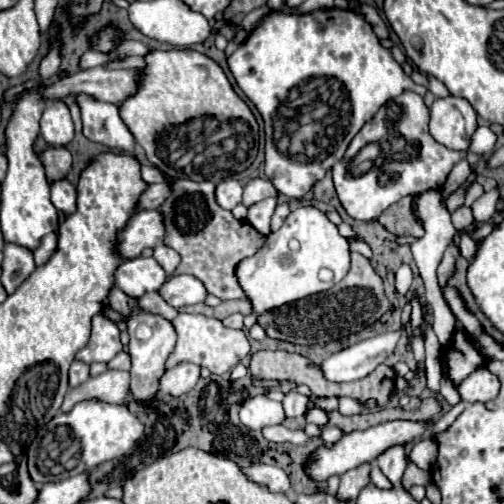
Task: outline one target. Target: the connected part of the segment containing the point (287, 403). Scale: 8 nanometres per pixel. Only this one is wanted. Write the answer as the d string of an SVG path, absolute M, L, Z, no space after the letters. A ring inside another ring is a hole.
M286 393L282 405L284 405L284 413L286 413L286 419L294 419L294 417L302 417L304 411L306 411L306 403L308 399L300 393Z

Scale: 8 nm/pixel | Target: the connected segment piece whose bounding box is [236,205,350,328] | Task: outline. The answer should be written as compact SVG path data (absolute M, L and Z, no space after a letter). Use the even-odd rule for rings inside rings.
M312 205L292 211L284 225L266 237L262 249L252 257L242 259L236 267L238 283L252 305L252 313L244 317L244 325L251 328L266 311L330 289L346 277L348 269L350 243L338 233L338 227L328 219L328 215Z

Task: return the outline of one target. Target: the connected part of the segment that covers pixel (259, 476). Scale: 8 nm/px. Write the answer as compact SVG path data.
M252 465L250 469L244 469L244 473L262 485L266 485L274 493L288 493L290 491L290 481L288 475L274 465Z

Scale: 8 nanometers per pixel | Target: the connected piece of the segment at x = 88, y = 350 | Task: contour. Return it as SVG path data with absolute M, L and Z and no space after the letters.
M102 312L92 317L92 335L90 335L90 341L88 341L88 345L84 349L80 349L76 353L76 359L84 361L86 365L108 363L120 351L122 351L120 330Z

